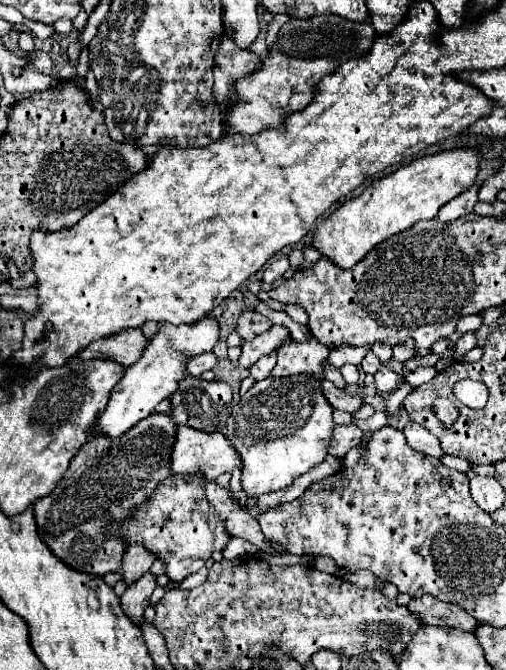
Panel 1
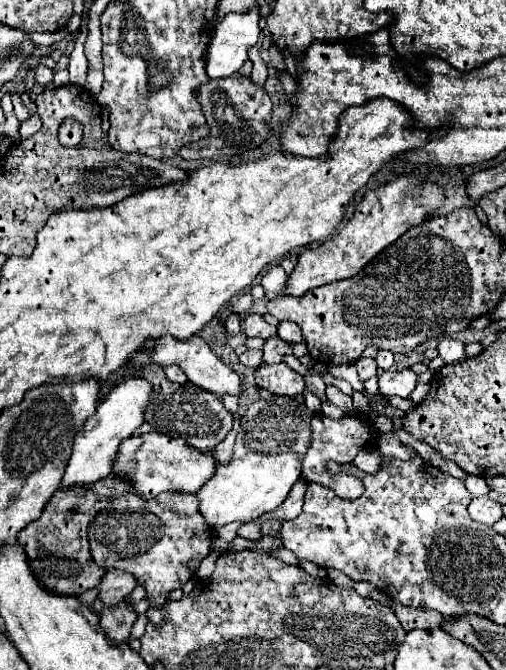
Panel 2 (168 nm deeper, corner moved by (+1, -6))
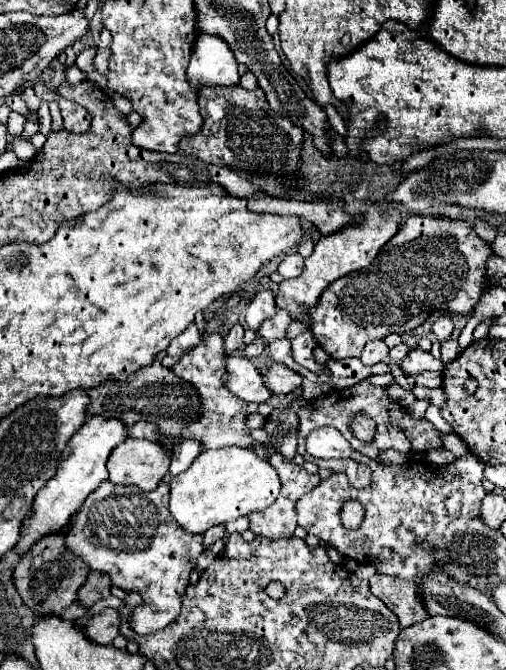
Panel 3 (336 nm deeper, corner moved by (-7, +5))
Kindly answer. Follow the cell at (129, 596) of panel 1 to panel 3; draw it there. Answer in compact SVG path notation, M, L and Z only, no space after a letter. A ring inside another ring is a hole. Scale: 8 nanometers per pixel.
M113 608L103 610L101 614L93 616L85 626L83 626L83 634L95 642L95 644L111 644L113 638L119 634L119 612Z

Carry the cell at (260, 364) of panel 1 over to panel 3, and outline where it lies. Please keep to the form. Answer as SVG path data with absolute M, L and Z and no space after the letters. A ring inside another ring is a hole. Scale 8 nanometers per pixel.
M277 310L277 314L273 316L273 318L269 318L269 320L265 320L261 326L259 326L259 336L261 338L265 338L267 342L273 342L273 340L277 340L277 338L285 338L285 330L287 330L287 326L289 326L289 314L287 312L281 312L281 310Z

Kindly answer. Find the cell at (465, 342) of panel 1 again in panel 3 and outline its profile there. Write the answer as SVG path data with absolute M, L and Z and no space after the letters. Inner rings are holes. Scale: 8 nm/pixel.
M441 316L439 320L433 322L433 334L435 334L441 342L447 340L447 338L451 336L451 332L453 332L453 320L451 320L449 316Z

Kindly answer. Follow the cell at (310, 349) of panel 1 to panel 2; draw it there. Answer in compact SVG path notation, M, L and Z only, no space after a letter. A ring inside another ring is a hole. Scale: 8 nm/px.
M277 363L271 367L259 367L255 371L255 383L261 389L267 389L269 393L277 395L299 395L305 391L303 375L293 371L287 363Z

